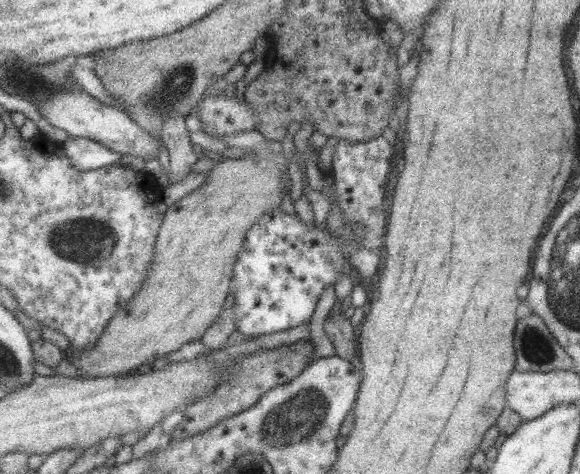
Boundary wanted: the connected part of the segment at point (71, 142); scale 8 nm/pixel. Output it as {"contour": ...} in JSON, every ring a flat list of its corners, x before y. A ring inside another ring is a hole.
{"contour":[[69,136,61,147,65,157,73,165,73,169,97,169,121,162,119,153,110,151,91,139]]}

